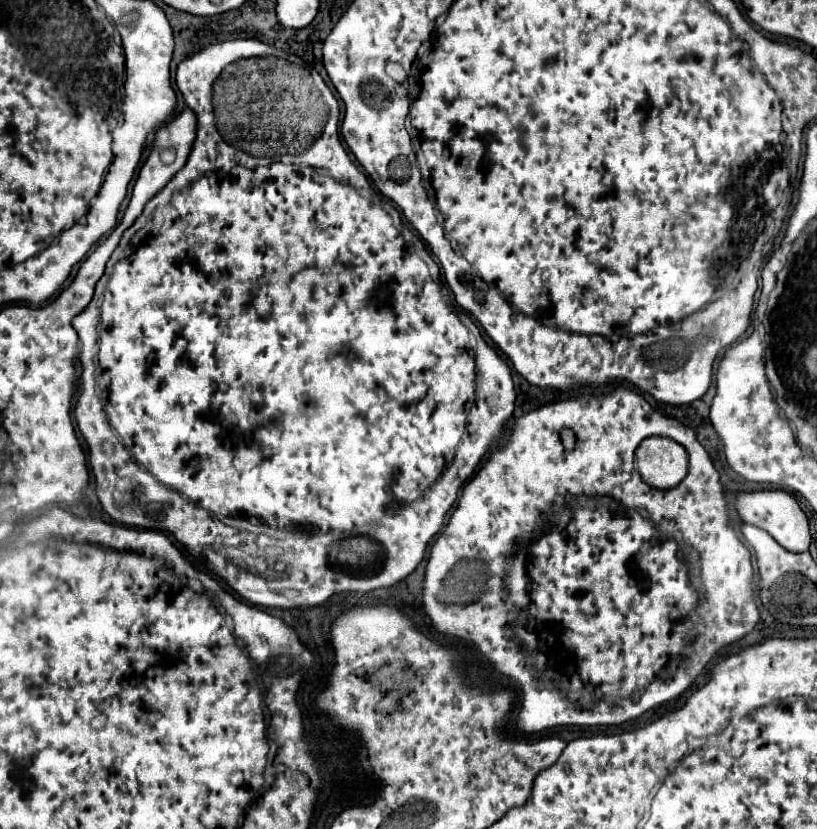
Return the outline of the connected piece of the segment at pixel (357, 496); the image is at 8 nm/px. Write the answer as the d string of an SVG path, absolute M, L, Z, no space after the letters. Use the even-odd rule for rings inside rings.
M230 39L194 53L192 57L186 59L188 65L184 65L184 61L178 65L176 71L178 89L184 95L186 105L198 117L196 139L190 157L186 165L174 175L174 179L170 179L170 183L158 195L152 197L154 213L150 213L150 221L146 221L146 225L142 225L142 229L138 229L138 233L130 237L126 259L116 261L114 273L106 285L104 303L98 301L97 308L96 303L91 301L80 315L72 319L72 327L78 331L78 337L82 341L80 351L82 375L74 417L80 433L86 439L89 466L104 511L116 523L166 531L174 535L176 541L185 546L192 555L206 557L206 568L214 575L222 577L243 601L262 607L294 609L294 607L322 605L334 593L342 591L368 593L380 587L392 587L394 583L410 575L422 561L426 545L440 531L444 515L454 505L460 487L468 481L468 477L478 467L484 453L490 449L492 441L498 439L506 419L513 414L517 390L512 381L510 367L492 347L486 345L476 323L460 309L450 307L446 301L442 301L440 289L434 283L428 265L424 263L426 249L420 237L412 233L410 227L404 225L401 213L396 208L392 208L391 213L388 213L386 211L388 203L380 207L374 201L380 199L380 195L370 193L372 191L370 181L350 161L348 153L340 143L338 99L332 95L332 91L316 70L306 69L304 65L292 63L282 57L286 57L286 53L258 39ZM212 83L214 83L214 97L212 97L214 113L210 105ZM144 385L162 385L162 389L144 389ZM98 389L102 401L98 401L96 397ZM122 445L132 452L122 449ZM166 491L176 491L182 499L168 499L170 495ZM402 503L410 505L406 505L406 509L398 509L398 513L388 513L400 507Z

